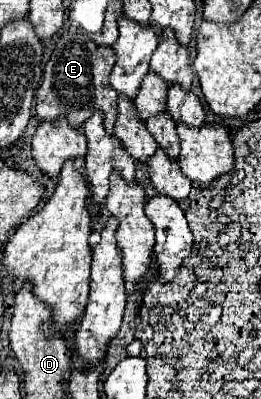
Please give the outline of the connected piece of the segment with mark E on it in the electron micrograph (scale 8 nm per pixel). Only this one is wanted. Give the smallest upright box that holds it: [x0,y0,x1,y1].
[36,32,118,136]

